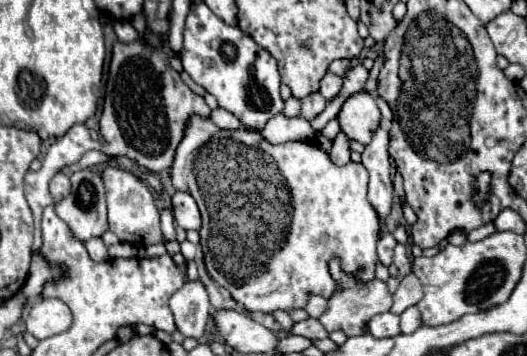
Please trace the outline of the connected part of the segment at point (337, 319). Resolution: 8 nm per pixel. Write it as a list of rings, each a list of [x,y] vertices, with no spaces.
[[[331,260],[331,274],[333,278],[339,282],[341,290],[337,294],[333,294],[329,298],[329,308],[327,312],[319,318],[319,322],[325,326],[325,330],[333,332],[333,330],[343,330],[347,336],[359,336],[363,332],[363,326],[371,320],[371,316],[375,314],[381,314],[381,312],[387,312],[393,304],[393,296],[389,294],[387,290],[387,284],[381,282],[381,280],[371,280],[367,284],[347,276],[341,272],[341,266],[339,266],[339,260]]]

